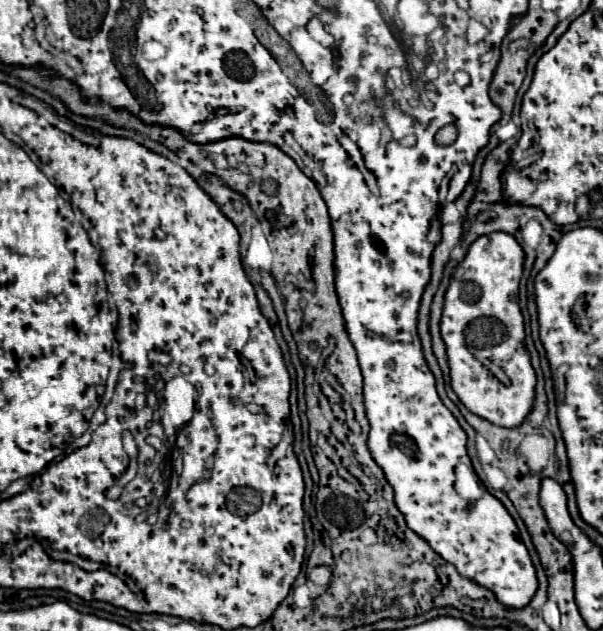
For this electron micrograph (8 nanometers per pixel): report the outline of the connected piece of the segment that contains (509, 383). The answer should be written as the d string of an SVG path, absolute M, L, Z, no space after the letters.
M491 232L477 238L465 260L455 268L449 290L445 294L441 336L447 344L451 366L451 386L469 412L503 428L517 428L533 410L537 374L531 366L531 356L525 348L525 322L519 308L519 280L523 274L525 252L515 236Z

